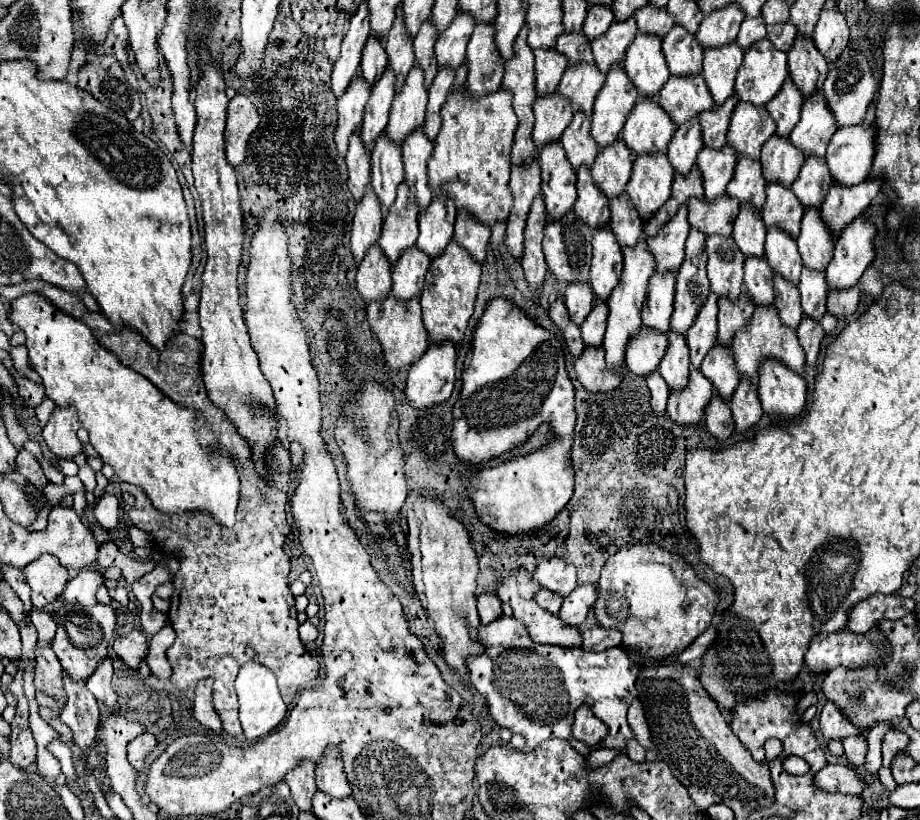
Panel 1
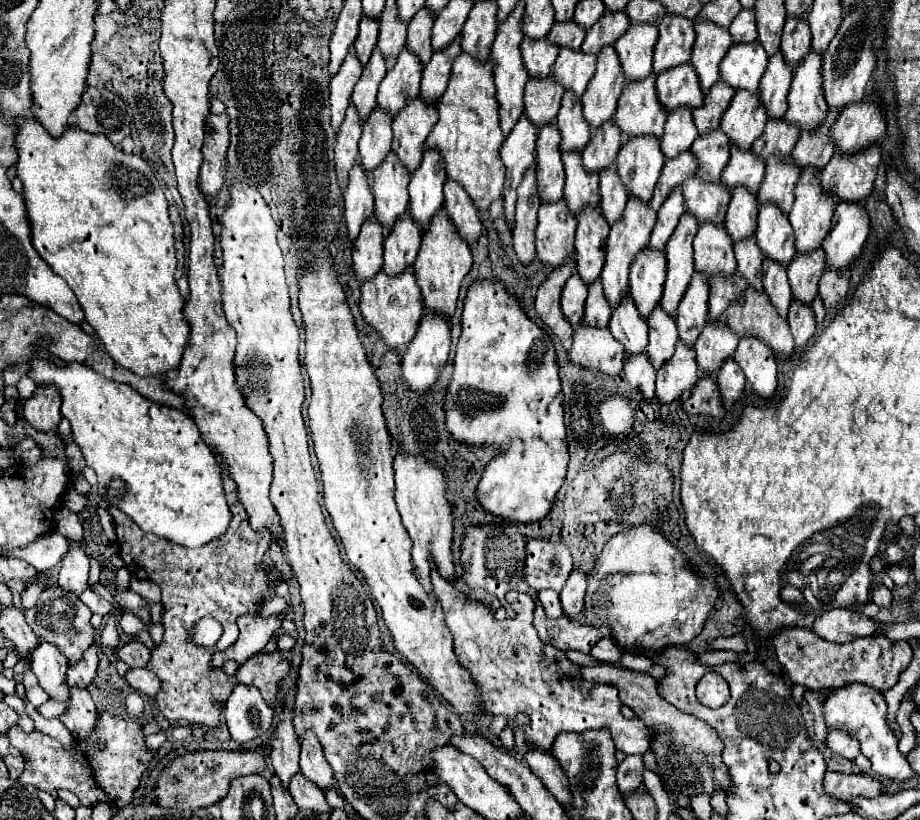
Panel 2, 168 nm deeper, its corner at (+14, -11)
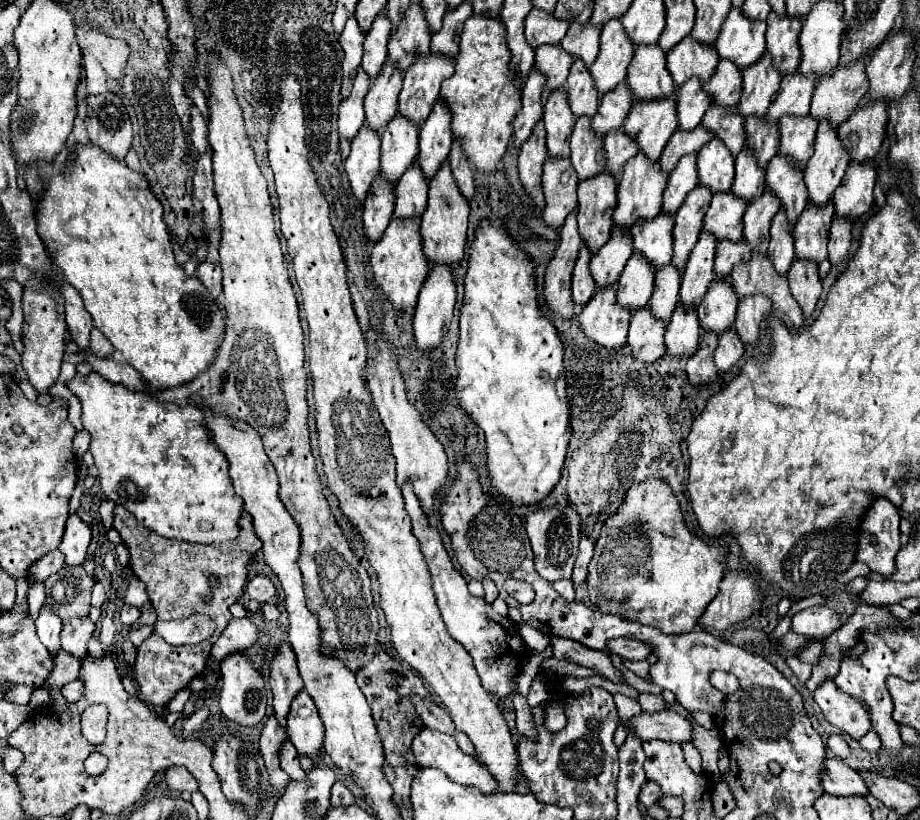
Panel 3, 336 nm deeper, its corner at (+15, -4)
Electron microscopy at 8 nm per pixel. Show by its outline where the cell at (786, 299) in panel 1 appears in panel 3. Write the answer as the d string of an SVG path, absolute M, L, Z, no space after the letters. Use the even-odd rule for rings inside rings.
M779 209L779 213L773 217L773 223L771 223L769 257L773 259L773 265L775 265L775 269L777 269L781 275L787 275L787 269L789 269L789 265L791 265L793 259L795 259L791 225L789 225L783 209Z

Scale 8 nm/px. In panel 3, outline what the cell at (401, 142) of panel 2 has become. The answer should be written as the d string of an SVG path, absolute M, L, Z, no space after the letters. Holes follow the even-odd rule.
M439 53L419 55L405 71L399 95L399 113L415 123L423 123L441 91L441 81L455 69L455 59Z

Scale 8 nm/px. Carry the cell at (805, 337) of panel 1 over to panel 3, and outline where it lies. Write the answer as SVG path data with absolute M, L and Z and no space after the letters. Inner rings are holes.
M795 259L787 271L787 281L791 287L791 295L801 305L805 317L811 315L821 295L819 263L807 259Z

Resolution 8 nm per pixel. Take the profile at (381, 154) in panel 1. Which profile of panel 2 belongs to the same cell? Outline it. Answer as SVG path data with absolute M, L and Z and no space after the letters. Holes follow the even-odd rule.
M374 108L370 118L364 122L362 138L358 144L360 164L368 174L368 178L372 178L372 172L386 160L390 152L390 140L392 140L392 120L380 108Z

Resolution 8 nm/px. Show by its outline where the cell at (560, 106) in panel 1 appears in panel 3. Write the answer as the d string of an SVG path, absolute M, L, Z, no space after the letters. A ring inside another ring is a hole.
M541 45L535 49L535 67L547 75L547 93L565 85L573 61L573 55L561 45Z

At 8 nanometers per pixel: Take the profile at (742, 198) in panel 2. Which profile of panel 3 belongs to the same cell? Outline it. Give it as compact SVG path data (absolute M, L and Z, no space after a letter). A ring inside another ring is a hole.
M745 147L735 157L735 181L731 191L751 201L753 197L759 197L763 189L765 189L765 169L757 163L757 159L753 157L753 151Z

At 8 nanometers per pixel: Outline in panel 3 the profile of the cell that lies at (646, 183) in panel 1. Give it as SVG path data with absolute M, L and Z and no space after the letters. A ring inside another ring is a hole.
M677 91L667 97L657 97L657 101L635 101L623 123L625 133L639 143L639 149L651 157L651 161L657 161L661 157L663 147L677 129L675 105Z

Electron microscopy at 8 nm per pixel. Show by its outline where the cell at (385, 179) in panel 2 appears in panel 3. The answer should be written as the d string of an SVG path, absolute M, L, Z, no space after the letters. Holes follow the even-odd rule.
M395 115L381 133L381 147L381 173L395 183L419 153L419 127L405 115Z

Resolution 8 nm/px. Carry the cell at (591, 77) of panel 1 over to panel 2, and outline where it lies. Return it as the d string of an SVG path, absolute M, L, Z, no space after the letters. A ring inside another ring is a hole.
M568 48L560 50L552 66L554 80L562 88L572 90L578 98L584 94L594 72L596 72L596 56L584 56L584 52L574 52Z

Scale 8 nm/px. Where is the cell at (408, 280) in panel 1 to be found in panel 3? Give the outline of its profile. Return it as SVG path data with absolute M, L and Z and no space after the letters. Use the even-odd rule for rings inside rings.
M417 159L403 173L401 181L397 181L395 195L397 195L397 203L395 203L393 217L415 217L415 215L421 215L425 211L427 179L425 179Z

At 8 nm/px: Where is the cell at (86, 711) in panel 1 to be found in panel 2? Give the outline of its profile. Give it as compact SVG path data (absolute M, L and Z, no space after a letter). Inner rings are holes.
M42 642L32 654L32 672L38 678L40 686L50 694L52 700L60 700L70 706L70 688L66 684L68 660L64 658L54 644Z

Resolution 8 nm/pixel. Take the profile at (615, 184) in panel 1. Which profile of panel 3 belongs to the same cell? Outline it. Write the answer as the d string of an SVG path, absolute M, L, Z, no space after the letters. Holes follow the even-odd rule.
M625 81L613 87L611 91L603 93L599 111L591 119L593 131L599 135L605 135L609 133L609 129L621 129L631 105L633 105L633 93L629 93L629 87L625 85Z

